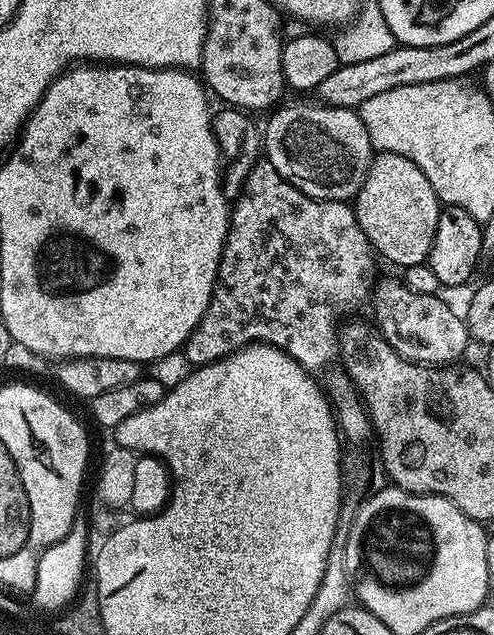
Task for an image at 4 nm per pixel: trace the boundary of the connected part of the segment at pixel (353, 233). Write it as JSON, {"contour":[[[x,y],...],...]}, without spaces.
{"contour":[[[258,161],[247,176],[246,185],[243,186],[241,194],[238,195],[230,211],[230,231],[226,237],[226,247],[218,269],[218,283],[214,286],[208,312],[204,314],[190,339],[186,341],[184,355],[186,354],[187,360],[191,362],[189,365],[194,368],[207,366],[254,342],[267,342],[269,346],[280,348],[285,354],[292,356],[292,360],[296,360],[305,370],[311,372],[319,372],[318,370],[324,369],[325,366],[332,365],[334,358],[336,362],[340,354],[340,321],[338,322],[338,318],[345,319],[347,317],[345,314],[349,310],[364,305],[369,298],[371,301],[372,291],[376,286],[376,277],[374,278],[373,274],[374,258],[376,259],[374,246],[364,234],[364,228],[358,223],[354,215],[354,207],[350,202],[324,202],[321,198],[308,196],[300,192],[300,188],[288,184],[288,180],[284,180],[284,176],[280,176],[280,172],[276,172],[276,168],[272,168],[270,162]]]}

